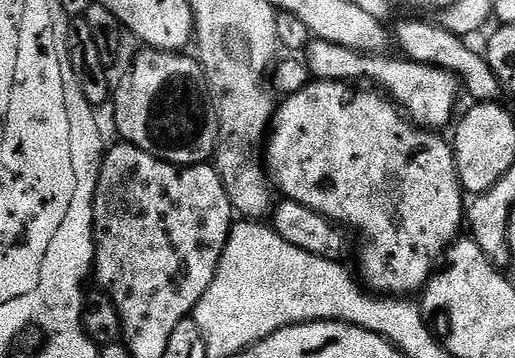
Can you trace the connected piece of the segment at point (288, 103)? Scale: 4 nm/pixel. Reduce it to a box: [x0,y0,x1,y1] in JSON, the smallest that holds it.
[263,79,467,298]

